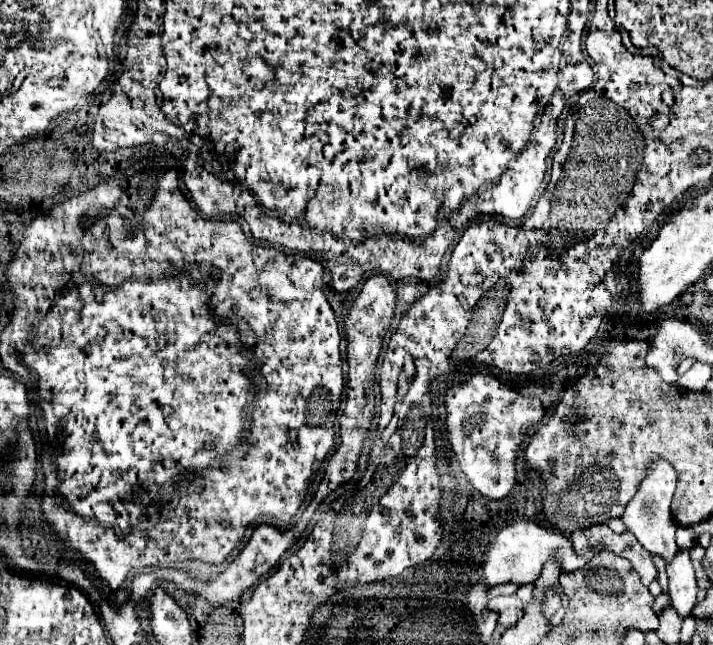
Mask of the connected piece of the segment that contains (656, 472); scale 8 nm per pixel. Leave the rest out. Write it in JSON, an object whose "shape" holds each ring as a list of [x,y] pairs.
{"shape":[[[662,460],[654,462],[650,466],[650,472],[644,478],[642,486],[638,488],[636,496],[628,502],[626,512],[622,516],[622,522],[638,538],[638,542],[646,550],[658,554],[666,564],[672,562],[672,558],[678,554],[678,546],[676,546],[676,540],[674,540],[676,524],[672,520],[672,514],[670,514],[670,502],[672,502],[674,490],[676,490],[676,472],[672,470],[672,466],[668,462],[662,462]]]}

